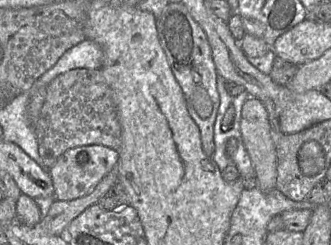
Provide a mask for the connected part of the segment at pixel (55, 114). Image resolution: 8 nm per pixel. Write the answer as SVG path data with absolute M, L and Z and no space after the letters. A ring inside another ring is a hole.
M73 69L60 74L47 86L47 93L35 124L38 151L46 169L68 149L85 145L103 145L118 150L121 125L116 107L100 69Z

